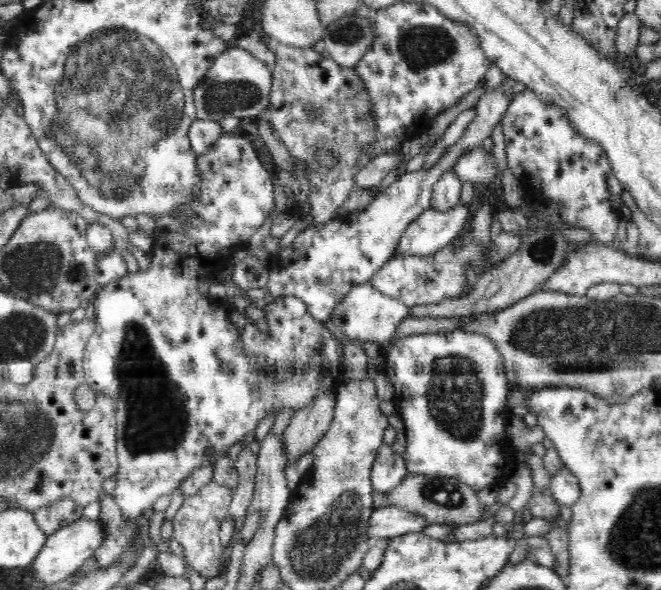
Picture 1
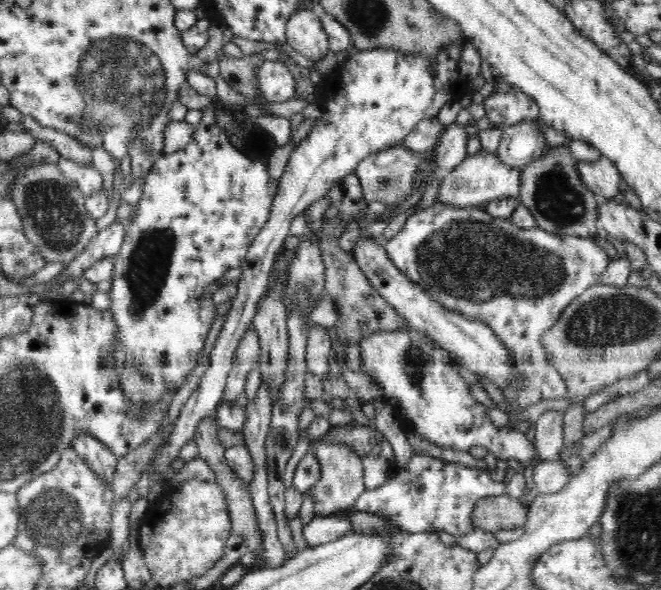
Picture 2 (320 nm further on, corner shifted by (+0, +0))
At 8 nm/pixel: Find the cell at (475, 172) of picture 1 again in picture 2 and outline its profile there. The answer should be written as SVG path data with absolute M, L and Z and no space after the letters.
M540 118L523 120L503 128L496 155L508 167L520 169L525 164L538 160L546 144Z

